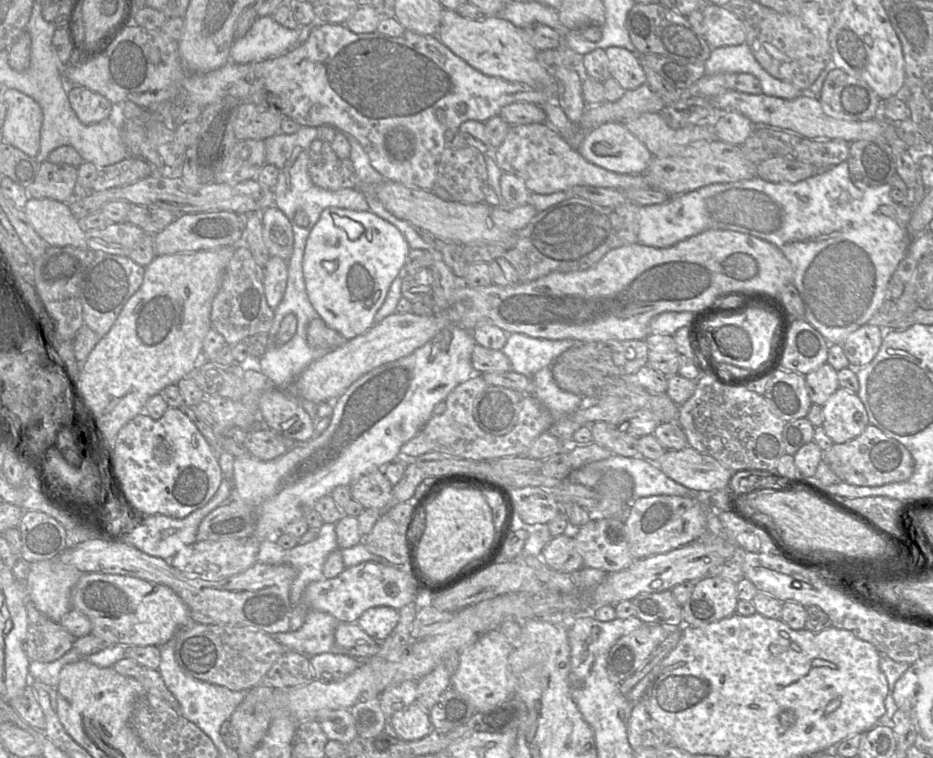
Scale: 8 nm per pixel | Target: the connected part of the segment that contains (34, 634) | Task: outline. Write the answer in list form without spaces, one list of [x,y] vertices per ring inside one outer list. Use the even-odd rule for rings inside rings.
[[[26,602],[26,612],[24,651],[30,661],[53,662],[72,648],[76,638],[59,623],[44,616],[30,602]]]

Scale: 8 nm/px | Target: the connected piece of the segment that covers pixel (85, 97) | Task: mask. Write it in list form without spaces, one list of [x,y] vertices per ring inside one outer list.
[[[75,86],[68,99],[79,120],[85,125],[96,124],[113,115],[113,104],[104,96],[83,86]]]

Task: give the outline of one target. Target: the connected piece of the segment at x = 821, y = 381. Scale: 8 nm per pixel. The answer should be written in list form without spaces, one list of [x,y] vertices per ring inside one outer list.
[[[826,362],[805,375],[807,392],[812,403],[822,406],[840,387],[837,372]]]

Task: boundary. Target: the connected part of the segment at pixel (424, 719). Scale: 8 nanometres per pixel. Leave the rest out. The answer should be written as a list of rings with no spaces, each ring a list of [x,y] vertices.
[[[416,702],[395,712],[390,723],[398,738],[404,741],[420,740],[432,731],[428,712]]]

